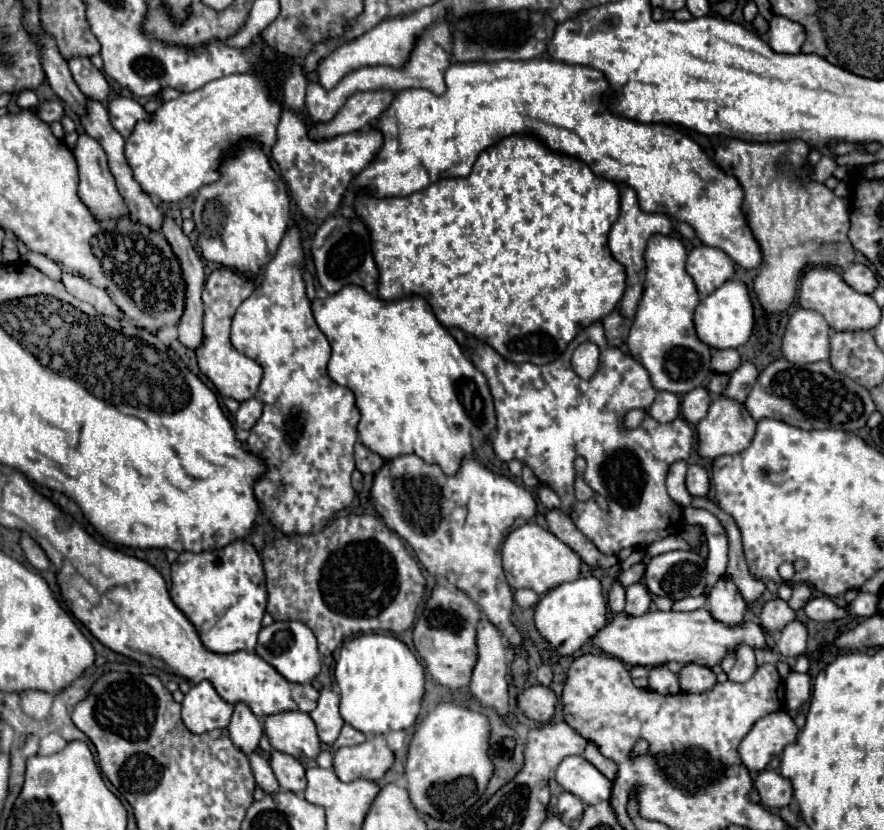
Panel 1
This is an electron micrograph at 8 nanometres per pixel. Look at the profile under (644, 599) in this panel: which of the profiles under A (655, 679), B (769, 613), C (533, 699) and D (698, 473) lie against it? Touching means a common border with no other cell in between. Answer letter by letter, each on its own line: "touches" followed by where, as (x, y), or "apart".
A: apart
B: apart
C: apart
D: apart

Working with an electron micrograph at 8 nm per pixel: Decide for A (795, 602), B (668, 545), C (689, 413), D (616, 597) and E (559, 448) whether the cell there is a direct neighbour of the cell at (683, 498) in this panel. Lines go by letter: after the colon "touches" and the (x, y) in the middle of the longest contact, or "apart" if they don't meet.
A: apart
B: apart
C: apart
D: apart
E: touches (665, 483)

